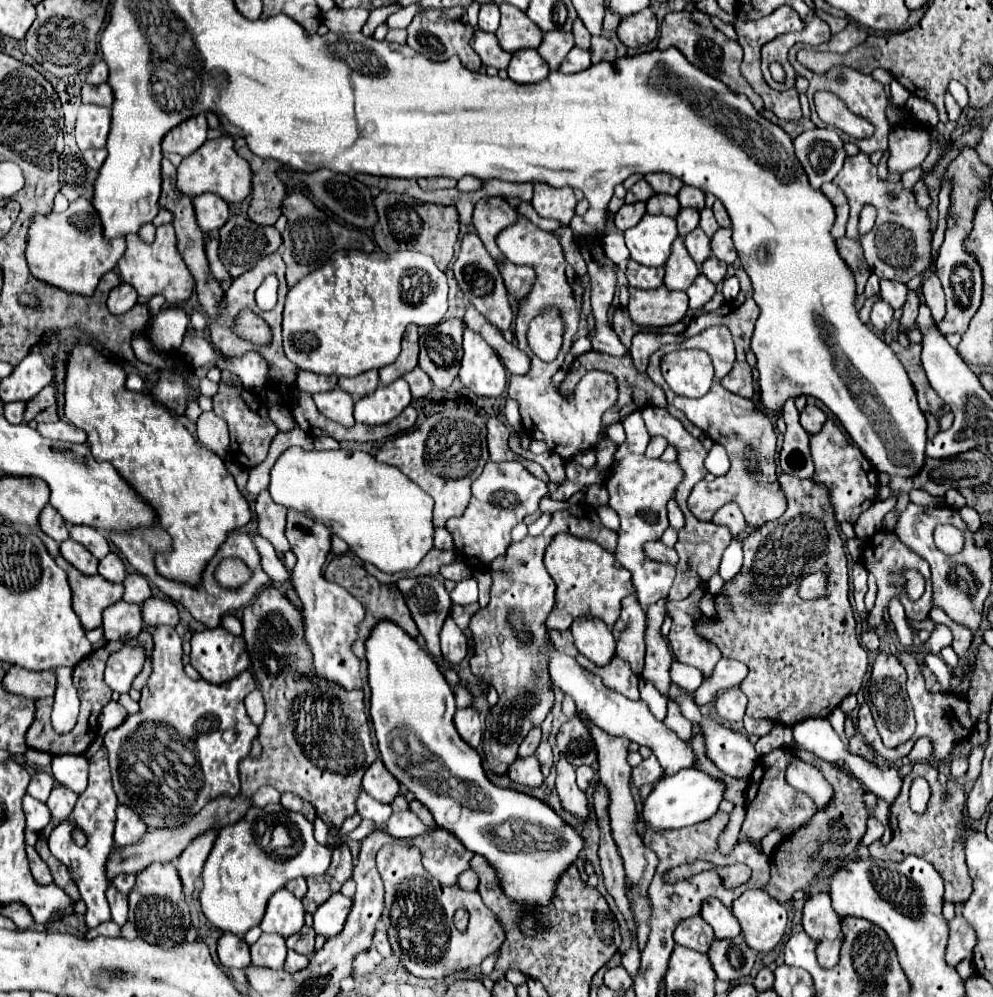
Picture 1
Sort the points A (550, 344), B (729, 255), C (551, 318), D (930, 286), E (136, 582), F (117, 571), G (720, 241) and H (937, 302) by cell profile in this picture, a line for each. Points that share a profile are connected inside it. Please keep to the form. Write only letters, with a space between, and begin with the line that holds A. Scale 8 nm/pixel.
A C
B G
D H
E
F

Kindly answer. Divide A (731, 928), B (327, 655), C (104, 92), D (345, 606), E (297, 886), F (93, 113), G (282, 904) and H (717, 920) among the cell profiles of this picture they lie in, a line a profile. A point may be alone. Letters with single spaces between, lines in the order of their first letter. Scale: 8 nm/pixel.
A H
B D
C
E
F
G

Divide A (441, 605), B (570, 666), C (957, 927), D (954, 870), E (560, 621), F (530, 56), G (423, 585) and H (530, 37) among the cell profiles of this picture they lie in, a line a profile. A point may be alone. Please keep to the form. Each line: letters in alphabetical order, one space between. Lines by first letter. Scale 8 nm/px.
A G
B
C
D
E
F
H

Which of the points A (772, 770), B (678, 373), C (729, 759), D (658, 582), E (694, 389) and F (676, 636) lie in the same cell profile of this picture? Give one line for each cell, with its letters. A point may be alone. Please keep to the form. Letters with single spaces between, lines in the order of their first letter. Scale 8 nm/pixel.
A
B E
C
D
F

